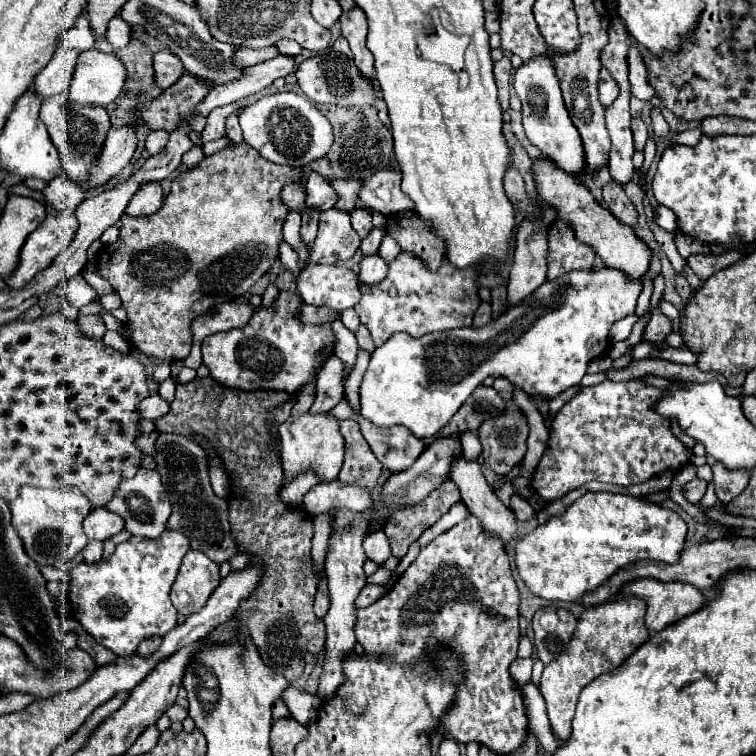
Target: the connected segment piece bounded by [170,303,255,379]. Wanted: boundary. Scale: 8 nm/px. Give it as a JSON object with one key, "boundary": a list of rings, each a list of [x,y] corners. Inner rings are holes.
{"boundary":[[[221,303],[209,315],[195,319],[193,327],[191,327],[193,329],[191,353],[187,359],[173,362],[170,365],[170,377],[177,379],[183,366],[199,369],[199,365],[201,365],[201,341],[207,335],[213,335],[217,331],[229,331],[229,329],[243,327],[243,323],[253,317],[253,311],[255,311],[255,307],[251,303]]]}

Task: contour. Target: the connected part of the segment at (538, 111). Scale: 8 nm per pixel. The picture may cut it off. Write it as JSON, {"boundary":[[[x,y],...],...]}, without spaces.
{"boundary":[[[541,57],[533,59],[527,65],[521,65],[513,75],[513,87],[523,103],[523,127],[529,141],[541,149],[543,155],[551,157],[563,171],[573,175],[575,179],[583,179],[585,175],[585,149],[581,143],[581,135],[573,125],[561,97],[559,81],[555,77],[555,69],[551,59]]]}

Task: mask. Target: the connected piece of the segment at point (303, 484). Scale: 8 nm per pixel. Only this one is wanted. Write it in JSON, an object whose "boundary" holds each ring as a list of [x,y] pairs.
{"boundary":[[[303,473],[303,475],[299,475],[293,483],[289,483],[285,489],[281,489],[281,499],[283,499],[283,503],[289,505],[289,507],[301,507],[303,495],[305,495],[313,485],[317,485],[317,483],[319,483],[319,479],[317,479],[317,475],[313,475],[313,473]]]}

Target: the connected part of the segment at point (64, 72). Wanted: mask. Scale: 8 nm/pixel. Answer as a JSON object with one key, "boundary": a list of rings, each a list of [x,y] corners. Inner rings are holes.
{"boundary":[[[61,47],[55,53],[55,57],[45,65],[45,69],[39,71],[39,75],[35,77],[35,87],[37,87],[37,97],[41,101],[49,99],[51,95],[67,91],[73,77],[77,55],[79,51],[75,53],[73,49]]]}

